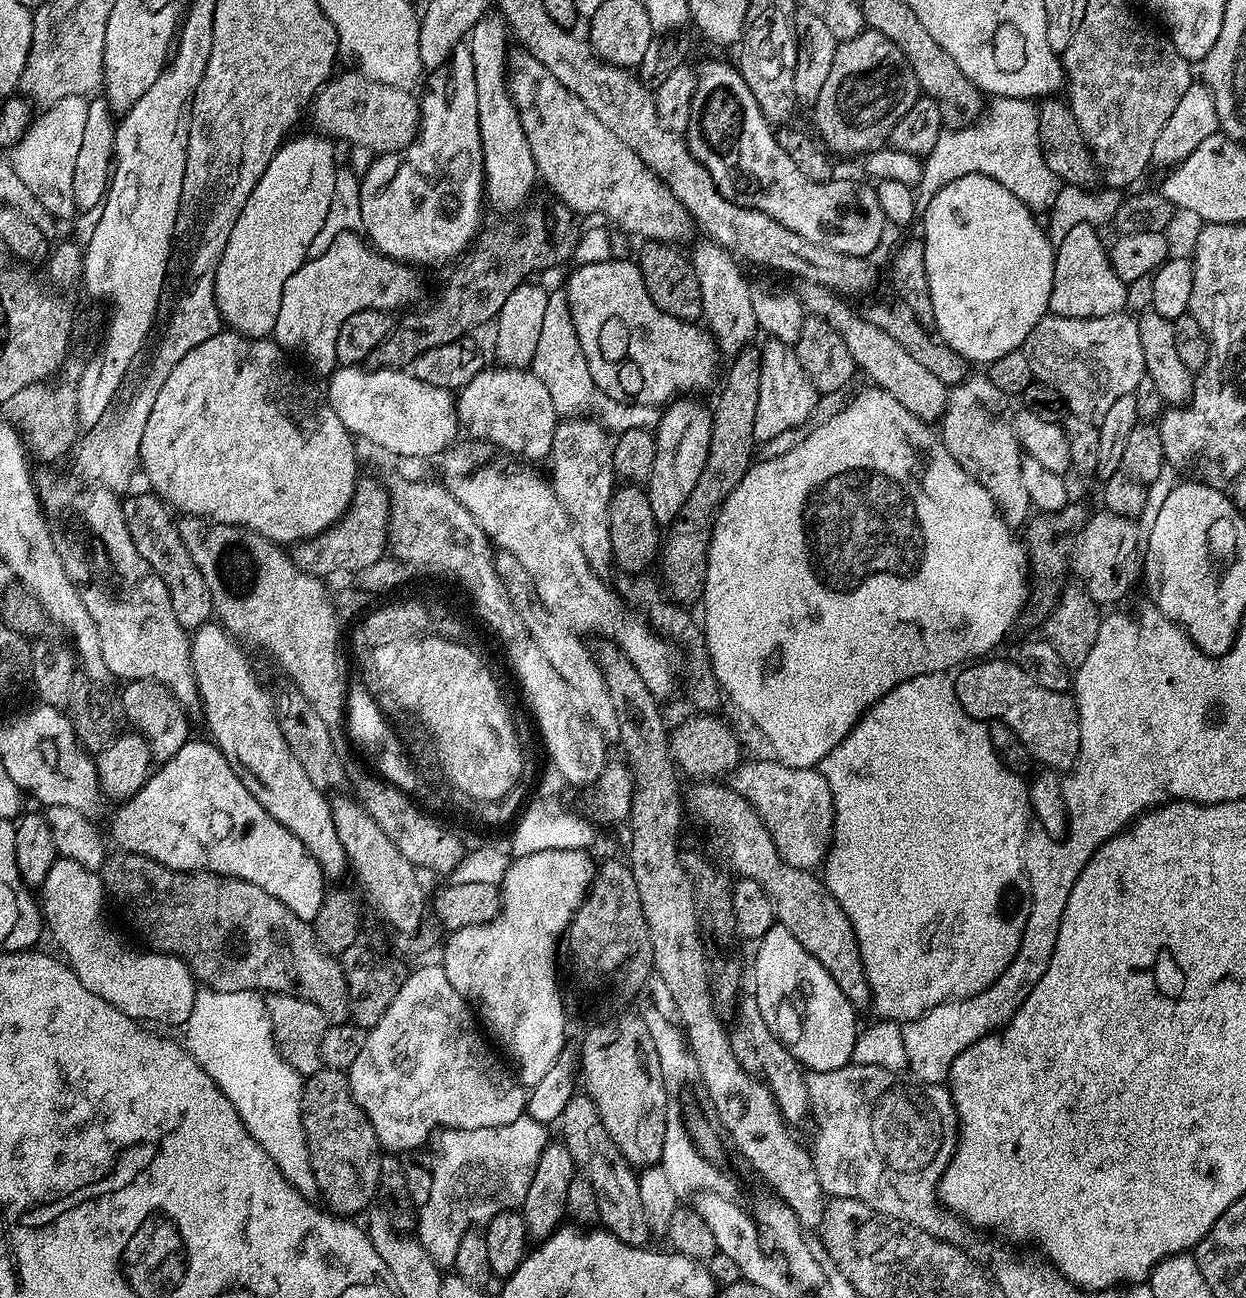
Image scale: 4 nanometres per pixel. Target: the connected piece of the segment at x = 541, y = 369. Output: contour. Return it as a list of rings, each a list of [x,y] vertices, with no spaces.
[[[552,294],[548,297],[546,311],[542,313],[542,331],[538,337],[538,346],[534,349],[530,370],[542,378],[546,390],[550,390],[550,399],[554,401],[557,417],[576,418],[583,413],[580,412],[583,408],[591,406],[592,399],[598,396],[598,389],[572,325],[569,301],[561,296]]]

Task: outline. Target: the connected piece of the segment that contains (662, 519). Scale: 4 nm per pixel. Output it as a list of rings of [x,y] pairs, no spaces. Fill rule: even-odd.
[[[692,398],[689,404],[676,402],[663,409],[664,417],[660,425],[654,428],[656,453],[652,474],[646,481],[646,491],[654,518],[661,526],[671,524],[672,519],[682,510],[682,502],[690,498],[690,490],[698,483],[698,474],[706,466],[706,454],[710,454],[710,434],[712,433],[712,414],[699,404],[699,399]]]

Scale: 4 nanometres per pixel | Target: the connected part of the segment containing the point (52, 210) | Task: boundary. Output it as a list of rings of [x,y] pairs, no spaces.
[[[81,95],[62,98],[43,109],[29,124],[24,137],[11,145],[10,159],[14,174],[22,178],[26,190],[34,194],[49,217],[68,216],[77,211],[74,170],[78,162],[78,149],[82,146],[82,129],[86,127],[87,109],[88,100]]]

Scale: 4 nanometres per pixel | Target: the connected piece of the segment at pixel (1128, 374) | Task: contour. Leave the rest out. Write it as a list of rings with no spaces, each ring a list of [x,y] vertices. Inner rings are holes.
[[[1127,311],[1115,312],[1102,318],[1062,318],[1049,314],[1042,317],[1038,326],[1030,330],[1023,349],[1028,355],[1033,377],[1047,384],[1064,400],[1071,415],[1098,422],[1110,410],[1110,405],[1122,394],[1132,394],[1138,382],[1146,375],[1142,358],[1142,342],[1138,338],[1138,319]]]

